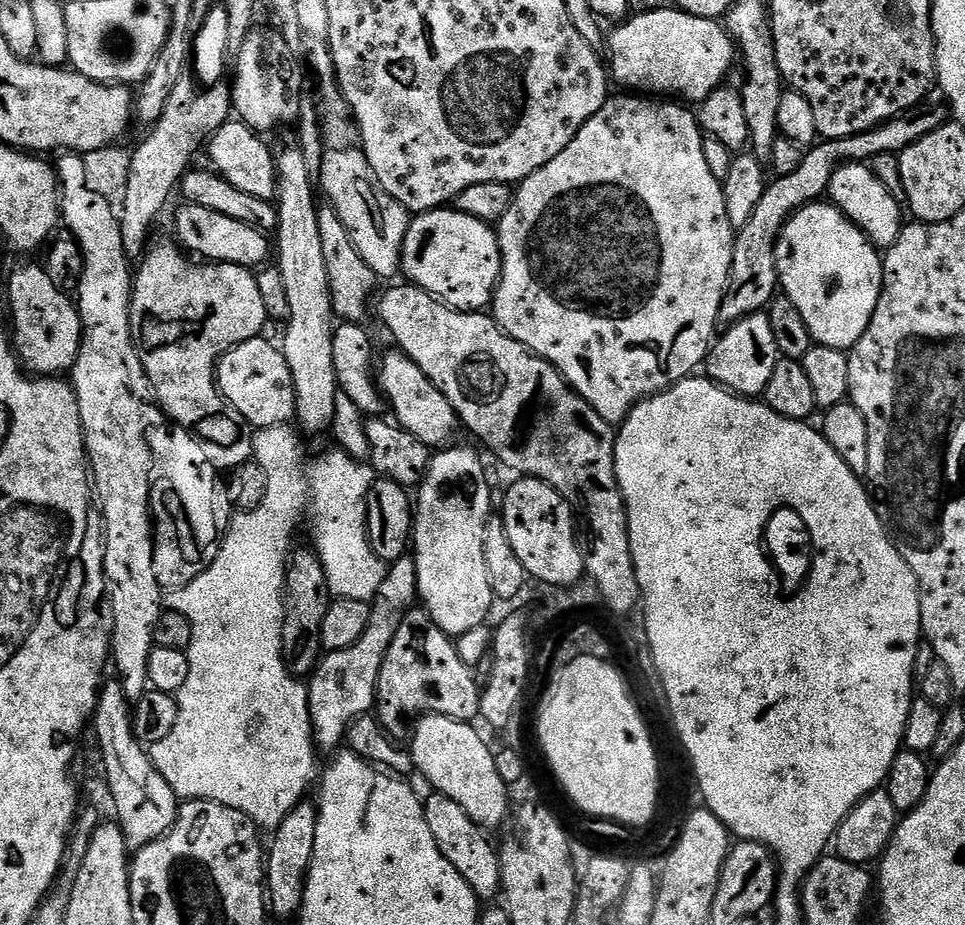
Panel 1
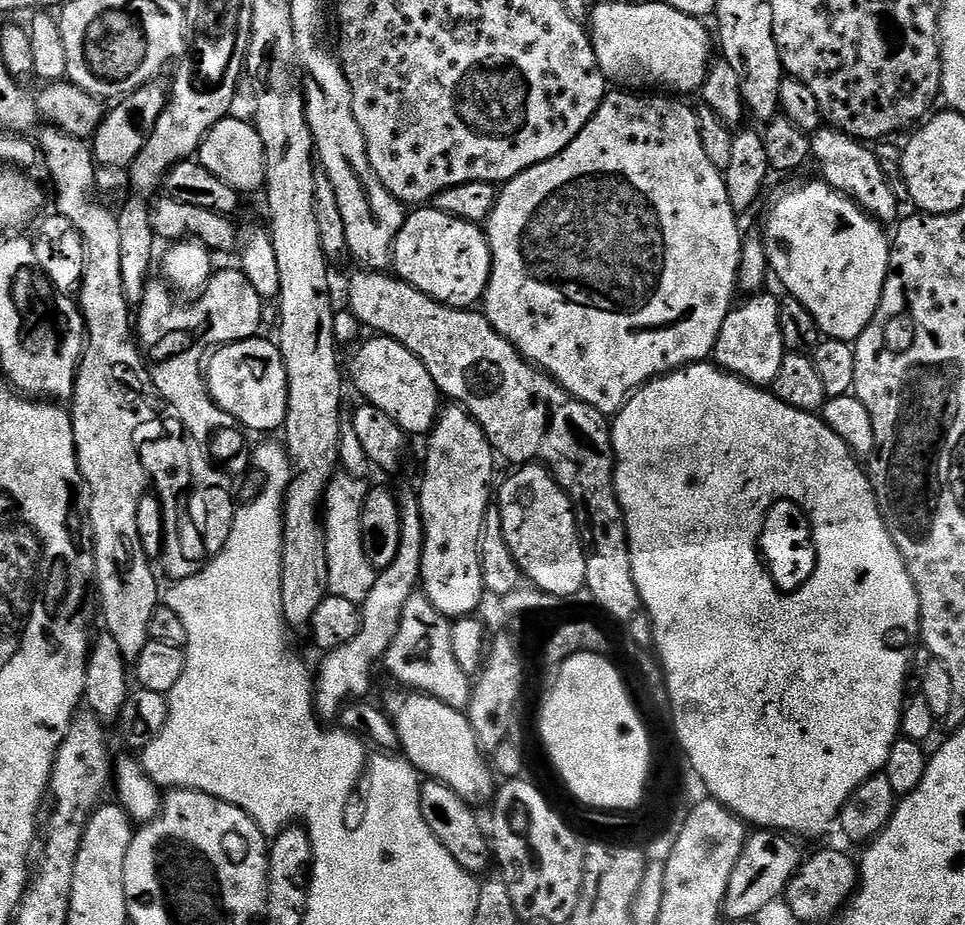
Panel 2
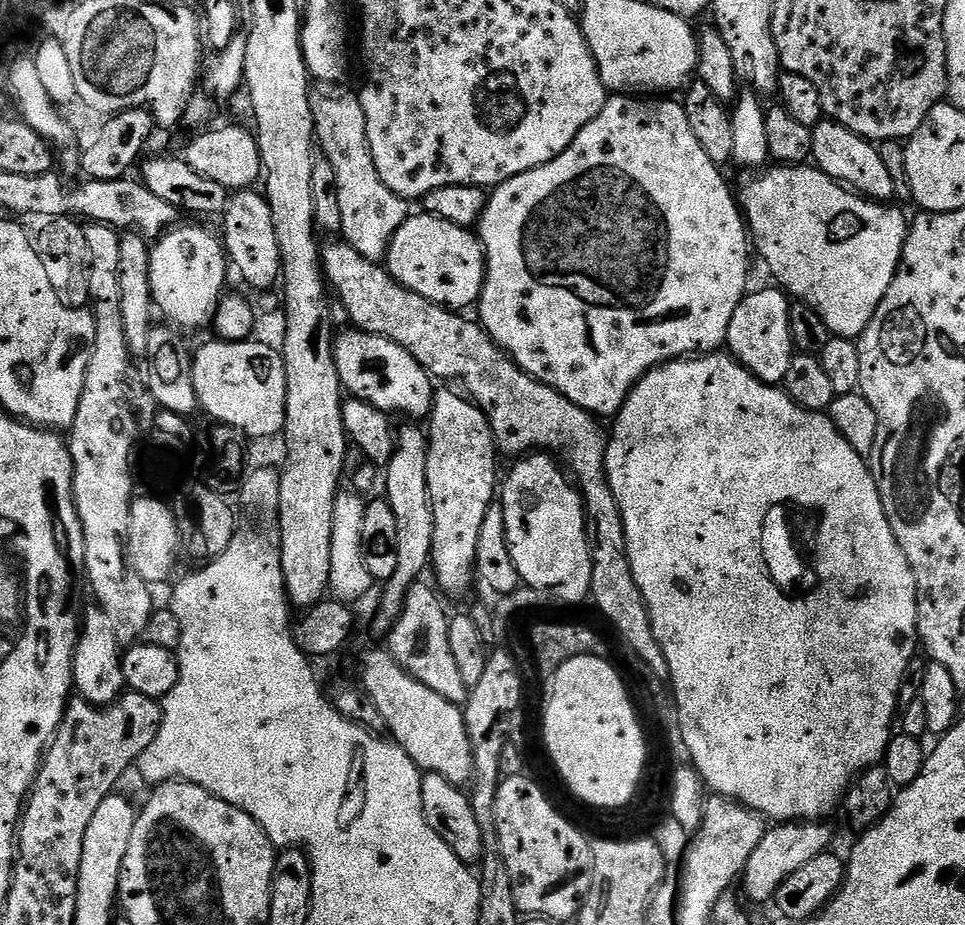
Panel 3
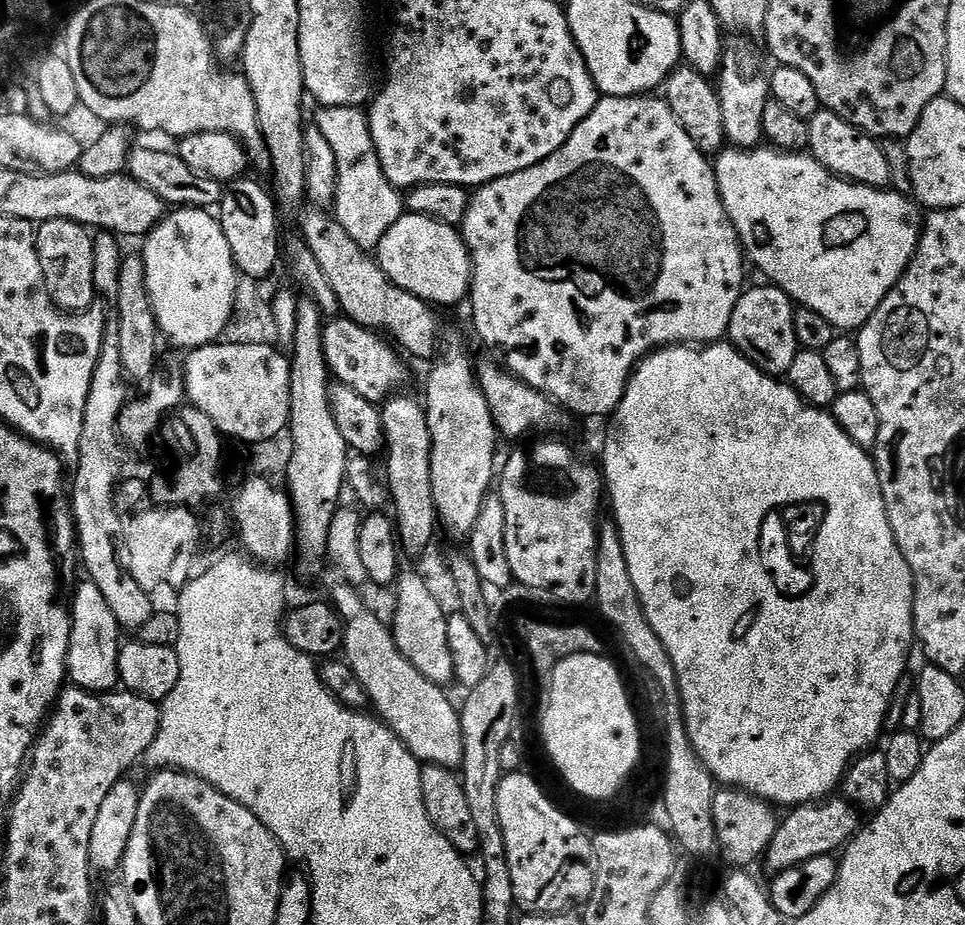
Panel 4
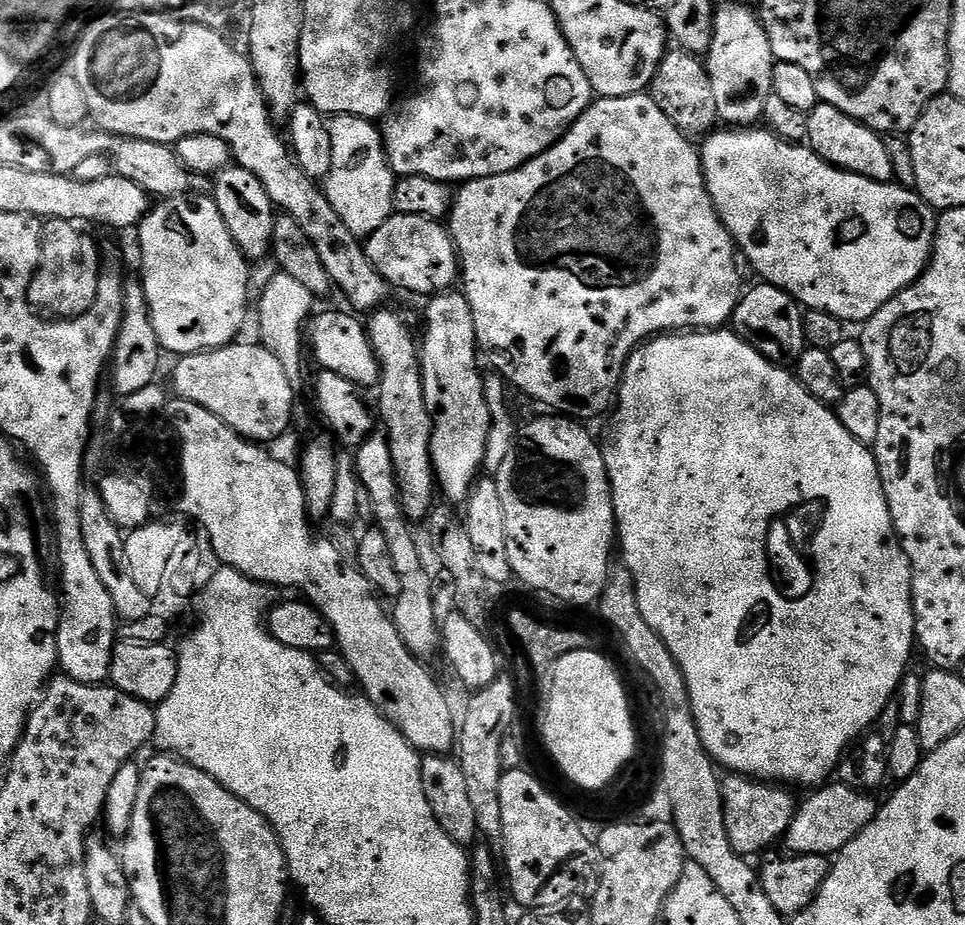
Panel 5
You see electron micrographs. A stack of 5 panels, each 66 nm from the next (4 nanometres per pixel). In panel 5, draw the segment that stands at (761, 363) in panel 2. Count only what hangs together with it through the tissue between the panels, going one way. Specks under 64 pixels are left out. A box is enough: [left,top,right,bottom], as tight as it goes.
[730,283,806,362]

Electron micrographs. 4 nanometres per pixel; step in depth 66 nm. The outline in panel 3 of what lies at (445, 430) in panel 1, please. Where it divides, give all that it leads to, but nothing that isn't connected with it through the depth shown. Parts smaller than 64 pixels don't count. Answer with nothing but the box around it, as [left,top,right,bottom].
[335,330,434,418]

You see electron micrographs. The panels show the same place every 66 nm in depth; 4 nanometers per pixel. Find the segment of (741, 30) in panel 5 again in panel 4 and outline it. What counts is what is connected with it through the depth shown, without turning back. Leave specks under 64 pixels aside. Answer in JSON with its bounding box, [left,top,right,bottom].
[715,38,770,150]

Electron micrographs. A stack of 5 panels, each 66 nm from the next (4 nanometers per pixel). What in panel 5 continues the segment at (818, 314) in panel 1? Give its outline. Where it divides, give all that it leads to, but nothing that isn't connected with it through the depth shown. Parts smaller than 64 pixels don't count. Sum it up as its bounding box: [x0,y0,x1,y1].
[702,130,938,322]

